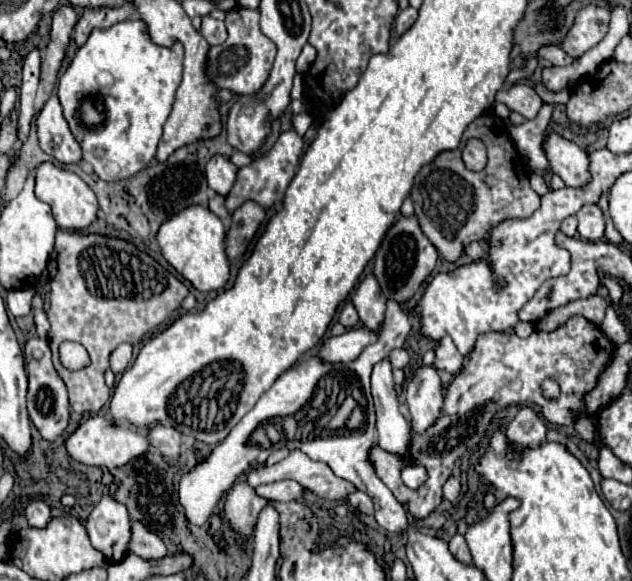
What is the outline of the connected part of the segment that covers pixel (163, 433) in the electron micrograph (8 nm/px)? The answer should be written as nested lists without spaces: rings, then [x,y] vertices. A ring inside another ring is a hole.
[[[156,423],[150,427],[148,435],[150,443],[166,457],[168,461],[176,461],[180,455],[180,433],[174,427],[166,427],[162,423]]]

